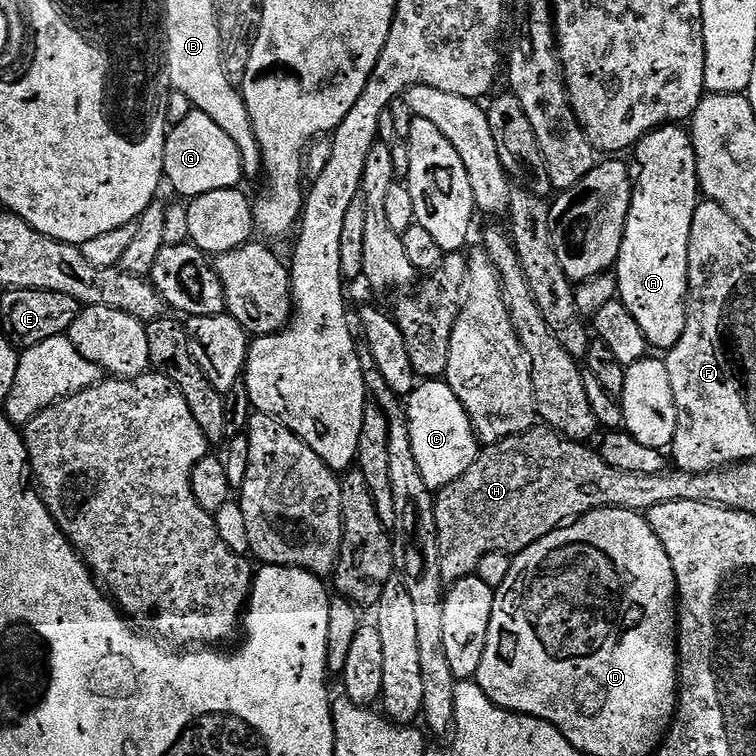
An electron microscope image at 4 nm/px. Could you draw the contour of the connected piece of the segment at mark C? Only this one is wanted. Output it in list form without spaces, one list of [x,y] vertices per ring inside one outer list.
[[[425,379],[406,397],[406,411],[410,426],[410,446],[414,446],[414,458],[426,486],[439,490],[450,486],[476,461],[482,445],[472,429],[468,412],[458,402],[458,394],[450,390],[447,379]]]

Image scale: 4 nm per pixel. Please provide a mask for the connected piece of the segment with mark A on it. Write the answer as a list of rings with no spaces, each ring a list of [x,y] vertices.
[[[666,124],[635,145],[630,214],[614,269],[620,303],[634,314],[649,345],[661,350],[673,348],[686,330],[690,222],[694,222],[694,210],[702,196],[692,137],[682,129]]]

